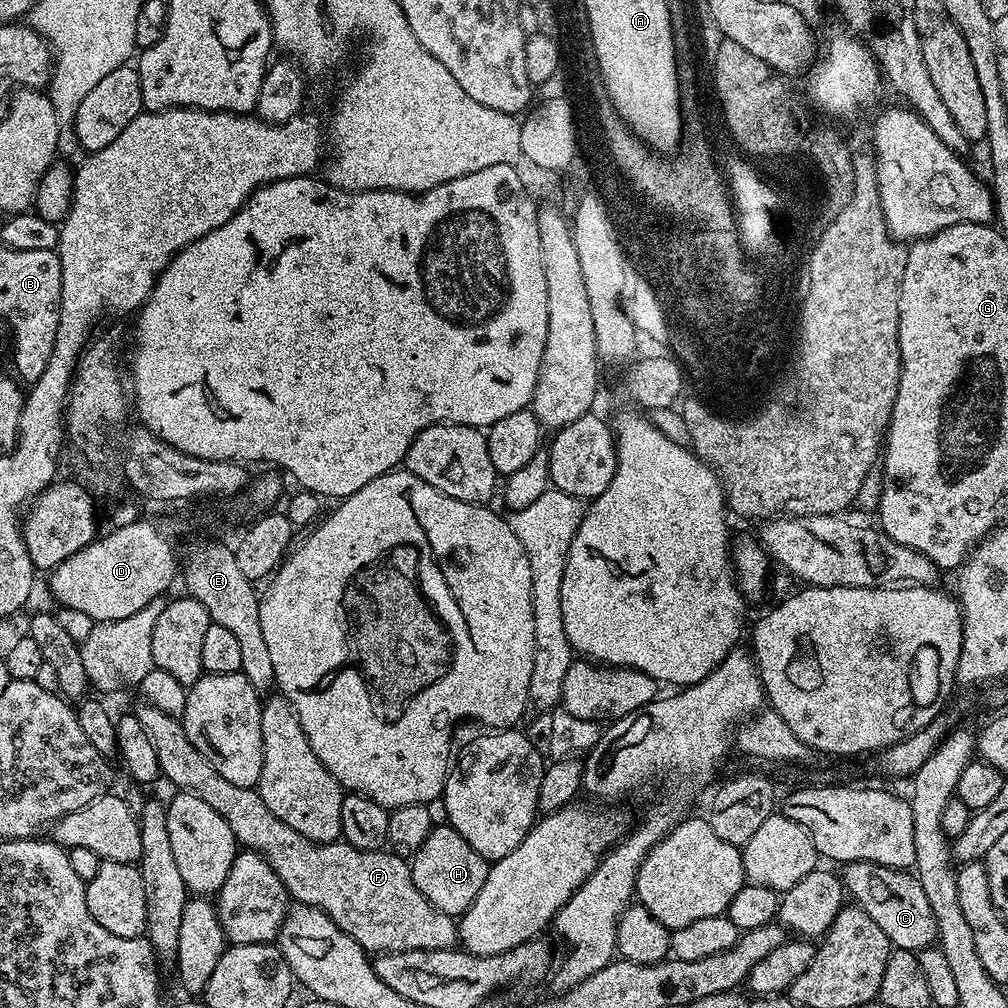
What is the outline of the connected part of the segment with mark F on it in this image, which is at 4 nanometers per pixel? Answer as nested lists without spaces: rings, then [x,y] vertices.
[[[143,702],[137,704],[137,708],[134,708],[134,715],[142,723],[143,729],[146,730],[147,736],[154,744],[161,775],[166,780],[168,778],[175,785],[175,789],[194,794],[194,798],[202,798],[202,802],[208,803],[213,810],[218,810],[218,814],[222,814],[222,818],[226,818],[226,826],[230,826],[230,830],[234,830],[237,845],[249,852],[257,852],[274,870],[274,874],[278,874],[282,886],[295,903],[309,904],[322,910],[369,954],[405,952],[406,950],[442,950],[453,947],[457,943],[457,921],[442,910],[438,910],[438,906],[430,903],[422,894],[422,890],[418,890],[418,886],[414,886],[412,869],[405,857],[397,856],[391,850],[367,852],[343,842],[315,844],[313,840],[302,838],[302,834],[298,834],[298,830],[294,830],[290,826],[286,826],[286,822],[274,818],[270,806],[266,806],[266,802],[262,802],[256,788],[234,786],[234,782],[222,778],[222,774],[218,774],[218,770],[214,770],[214,766],[210,766],[210,758],[206,758],[196,749],[194,742],[190,742],[183,723],[177,717],[163,714],[162,710]]]

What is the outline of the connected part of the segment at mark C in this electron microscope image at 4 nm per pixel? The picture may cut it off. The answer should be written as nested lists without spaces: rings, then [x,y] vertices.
[[[850,862],[843,865],[842,879],[845,893],[856,899],[853,900],[855,907],[874,918],[893,948],[918,954],[937,943],[934,910],[930,910],[919,876],[902,868],[878,866],[878,862]]]

